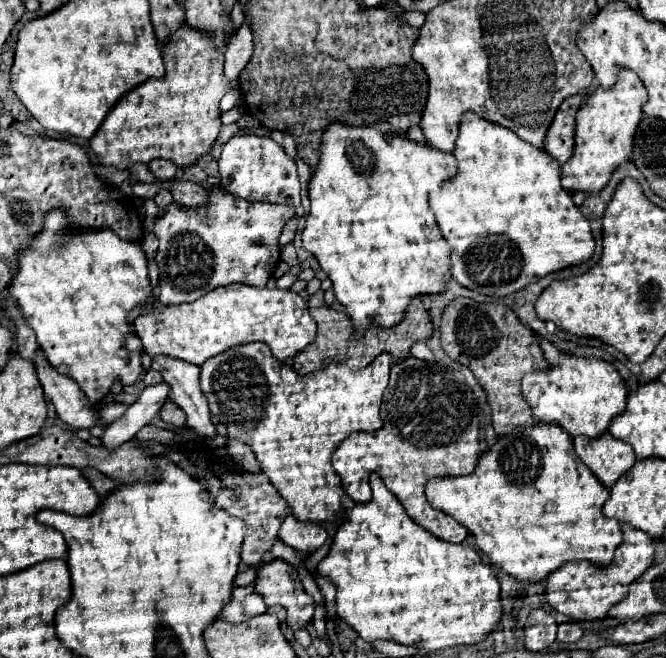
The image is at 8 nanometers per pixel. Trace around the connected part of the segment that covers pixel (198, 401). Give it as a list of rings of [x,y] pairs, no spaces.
[[[153,356],[153,370],[159,370],[171,386],[171,400],[187,414],[187,426],[205,438],[215,438],[217,428],[211,422],[207,400],[199,388],[199,366],[171,356]]]

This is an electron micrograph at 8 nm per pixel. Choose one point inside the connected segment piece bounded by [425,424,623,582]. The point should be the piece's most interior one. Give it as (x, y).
(531, 504)

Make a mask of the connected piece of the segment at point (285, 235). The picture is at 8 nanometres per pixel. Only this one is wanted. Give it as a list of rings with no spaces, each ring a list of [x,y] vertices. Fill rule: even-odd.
[[[292,217],[289,219],[281,233],[281,248],[285,246],[285,244],[289,244],[289,242],[293,242],[295,237],[296,231],[298,229],[298,225],[304,225],[305,218],[304,217]]]

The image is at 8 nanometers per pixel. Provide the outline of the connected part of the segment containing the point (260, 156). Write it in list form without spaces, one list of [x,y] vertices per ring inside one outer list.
[[[233,136],[219,156],[221,186],[233,196],[247,202],[271,202],[283,206],[301,204],[301,186],[297,178],[295,160],[269,136]]]

